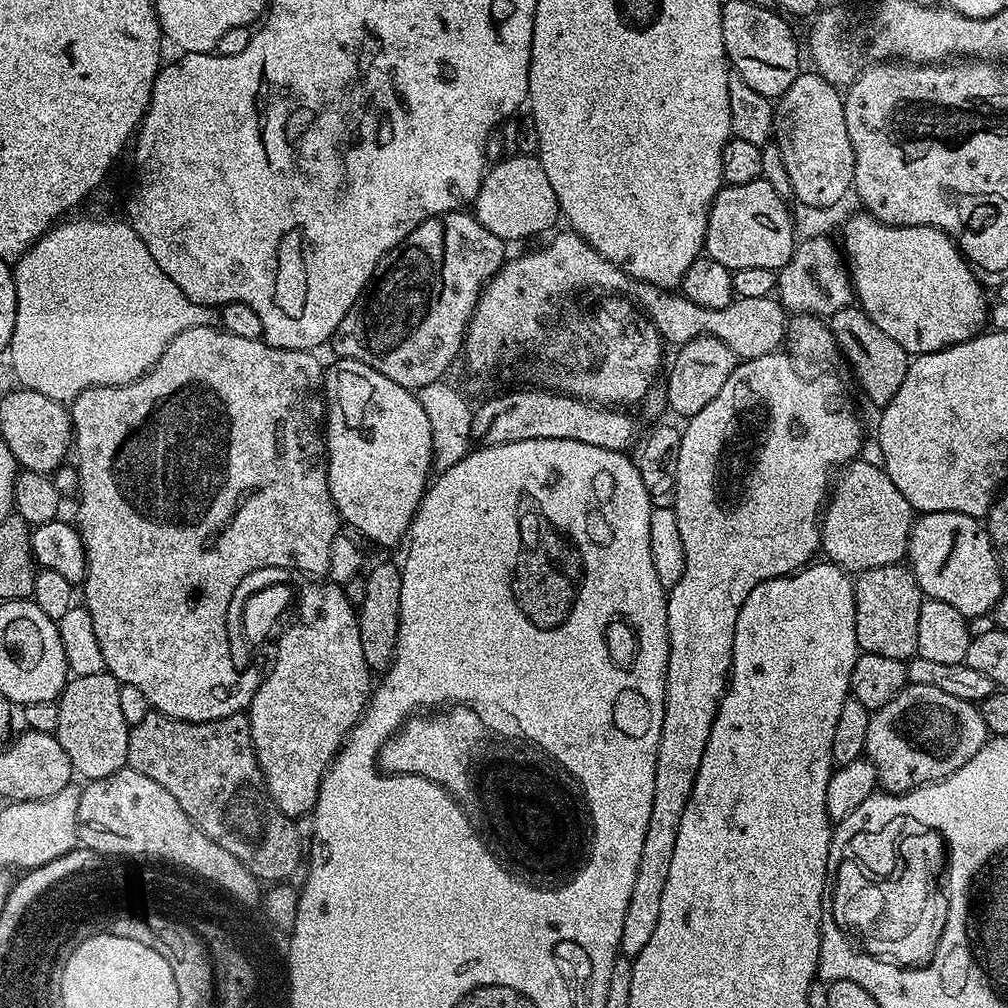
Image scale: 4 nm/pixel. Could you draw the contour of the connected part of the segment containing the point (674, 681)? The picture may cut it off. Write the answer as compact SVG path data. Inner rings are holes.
M784 350L737 363L718 395L702 406L698 414L687 417L688 425L683 425L680 433L674 511L678 538L682 538L684 569L682 578L668 592L664 721L654 766L654 810L650 810L650 826L646 826L646 842L642 842L638 878L634 878L634 890L630 890L626 922L622 922L620 952L628 958L642 954L654 934L654 926L658 926L662 890L666 890L674 842L678 839L678 822L682 822L682 810L686 810L710 738L716 705L732 671L734 630L742 602L746 602L754 586L800 571L815 557L815 552L821 551L820 518L830 492L832 468L839 469L857 459L866 437L859 418L836 397L839 382L832 376L803 376L795 363Z

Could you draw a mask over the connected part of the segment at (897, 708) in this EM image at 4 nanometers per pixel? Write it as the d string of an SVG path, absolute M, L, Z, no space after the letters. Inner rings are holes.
M907 683L886 706L871 713L864 756L874 766L879 787L889 794L899 794L954 774L989 739L986 722L973 701L942 694L935 686Z

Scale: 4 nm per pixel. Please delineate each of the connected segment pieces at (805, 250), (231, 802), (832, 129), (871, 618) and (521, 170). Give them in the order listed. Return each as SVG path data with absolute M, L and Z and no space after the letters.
M812 236L795 245L791 260L779 269L778 292L779 302L789 313L801 311L800 299L804 296L804 287L813 284L820 291L820 297L810 308L811 315L830 318L838 310L849 307L854 300L854 289L850 279L849 269L846 267L845 257L841 249L828 236Z
M152 710L149 711L149 716L144 716L140 721L133 723L131 725L129 734L128 734L128 762L127 767L134 769L138 774L146 774L146 778L154 778L154 782L158 782L158 786L162 786L162 790L166 790L174 797L174 802L178 802L178 806L182 806L182 810L186 810L186 814L192 819L194 823L199 826L202 830L202 834L206 834L209 838L211 838L214 842L218 842L218 846L222 846L222 850L230 850L230 854L234 854L234 858L238 858L238 862L242 862L246 866L246 870L250 870L253 874L256 875L257 880L263 882L265 880L273 880L275 882L284 882L289 879L288 875L291 874L292 871L295 870L296 867L301 867L302 864L302 848L300 852L300 832L295 828L293 821L289 819L279 812L279 810L274 806L274 802L268 796L268 791L266 790L266 786L264 785L264 775L262 774L262 770L258 766L258 758L256 757L256 751L254 750L254 746L252 745L252 735L250 734L250 722L248 721L247 715L244 712L235 712L234 714L230 714L226 718L222 718L221 720L211 720L210 722L186 722L185 720L175 720L174 718L170 718L169 716L164 716L161 712Z
M815 70L801 71L790 90L786 90L775 101L772 113L772 130L774 143L786 162L786 174L790 174L792 196L800 199L808 208L832 208L844 195L853 191L854 146L850 146L850 134L846 134L846 114L844 98L837 85L826 82Z
M903 563L891 564L890 566L874 566L872 570L866 570L855 577L854 587L854 622L856 623L856 647L860 652L869 652L870 654L882 654L882 658L894 658L895 660L909 661L916 656L916 647L918 646L918 614L920 607L924 605L925 597L920 591L918 582L914 578L911 567Z
M519 154L503 158L505 160L498 161L493 168L491 165L484 173L484 181L474 201L476 220L482 222L490 234L505 242L524 240L539 232L551 233L562 213L558 194L554 194L554 186L550 186L550 178L546 178L546 170L542 170L539 159L535 155Z

